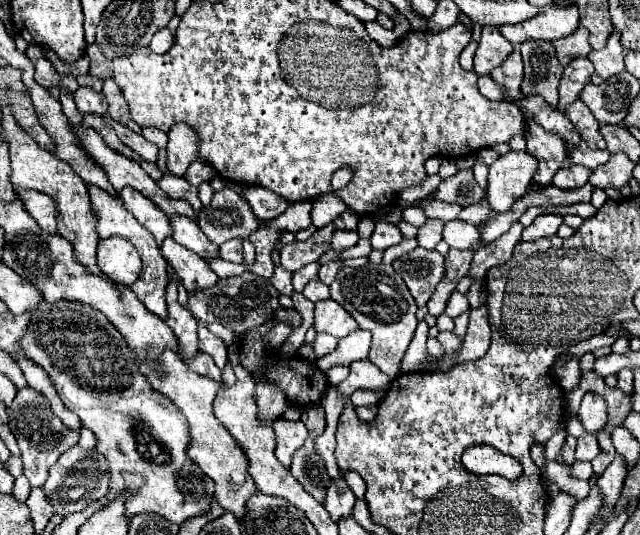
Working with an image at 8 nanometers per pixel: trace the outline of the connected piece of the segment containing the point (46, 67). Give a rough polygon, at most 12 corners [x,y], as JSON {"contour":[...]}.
{"contour":[[38,44],[26,48],[36,74],[44,86],[60,86],[74,92],[78,82],[72,74],[60,74],[42,54]]}

